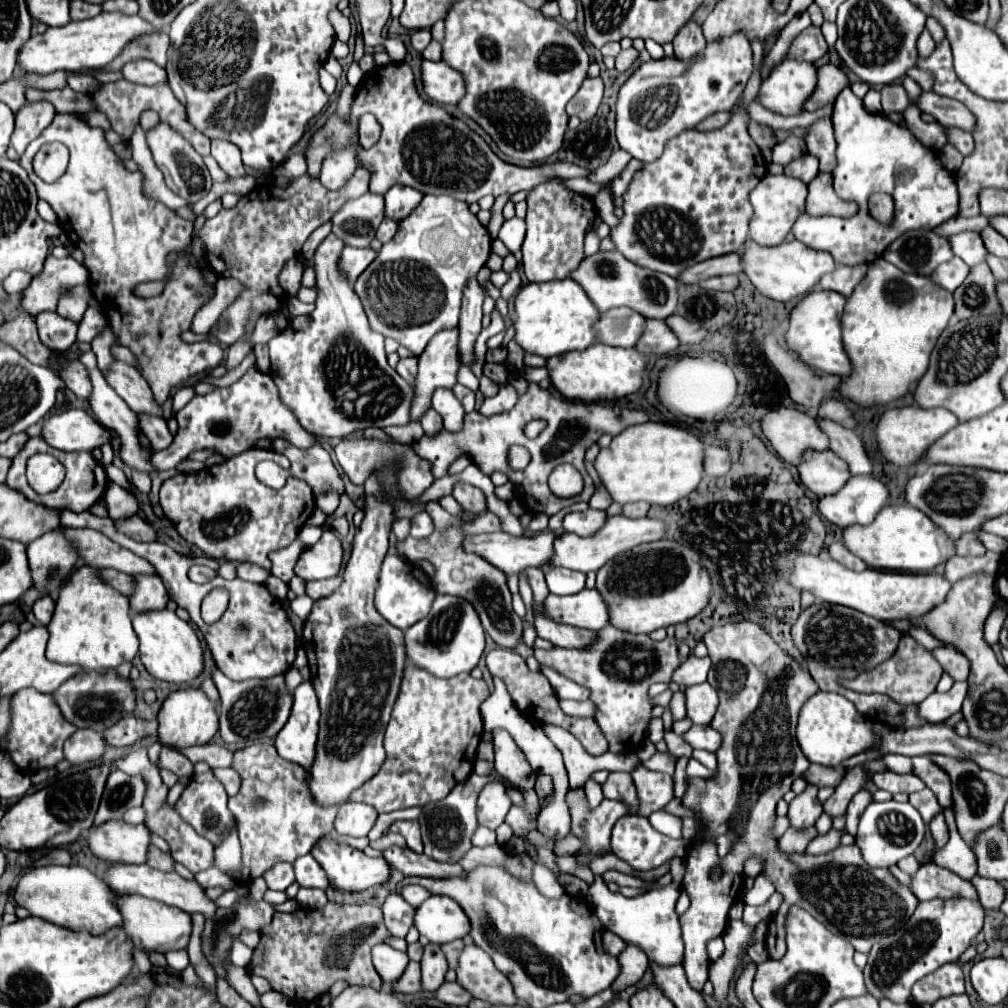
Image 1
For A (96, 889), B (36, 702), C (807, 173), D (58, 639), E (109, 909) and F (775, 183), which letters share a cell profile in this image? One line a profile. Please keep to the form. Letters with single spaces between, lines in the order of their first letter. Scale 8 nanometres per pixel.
A E
B
C
D
F

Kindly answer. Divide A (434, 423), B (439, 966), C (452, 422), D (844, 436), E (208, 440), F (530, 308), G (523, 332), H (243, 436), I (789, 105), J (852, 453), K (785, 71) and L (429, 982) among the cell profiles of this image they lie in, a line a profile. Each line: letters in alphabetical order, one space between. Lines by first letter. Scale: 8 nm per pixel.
A
B L
C
D J
E H
F G
I K

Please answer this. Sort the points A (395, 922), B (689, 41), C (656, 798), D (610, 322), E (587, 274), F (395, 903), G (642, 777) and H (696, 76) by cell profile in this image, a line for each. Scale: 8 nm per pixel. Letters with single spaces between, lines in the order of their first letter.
A F
B
C G
D
E
H

